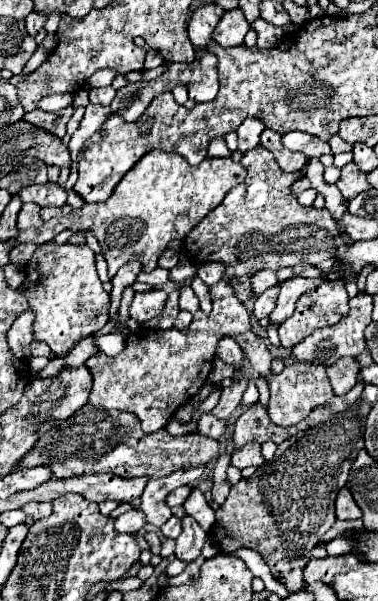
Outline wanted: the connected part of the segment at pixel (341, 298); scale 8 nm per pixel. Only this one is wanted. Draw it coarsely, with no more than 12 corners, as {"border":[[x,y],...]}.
{"border":[[324,281],[296,301],[278,327],[292,347],[348,313],[342,281]]}

